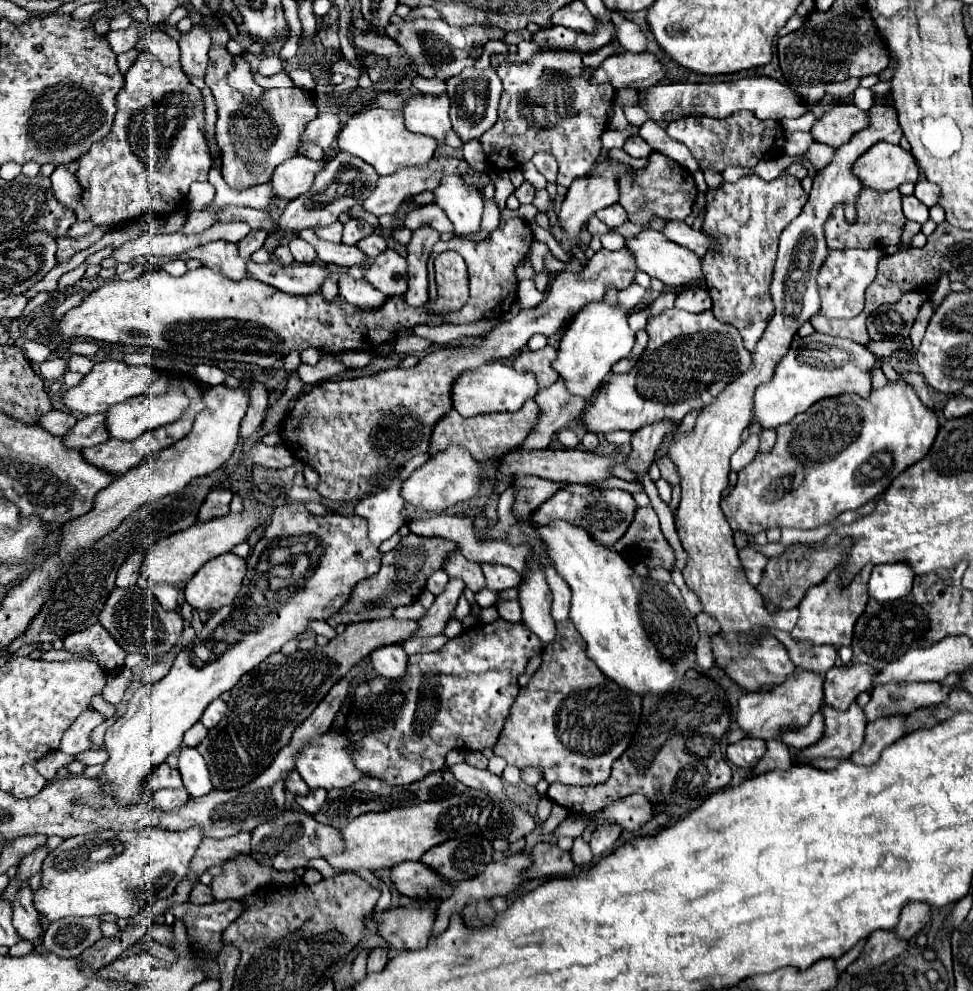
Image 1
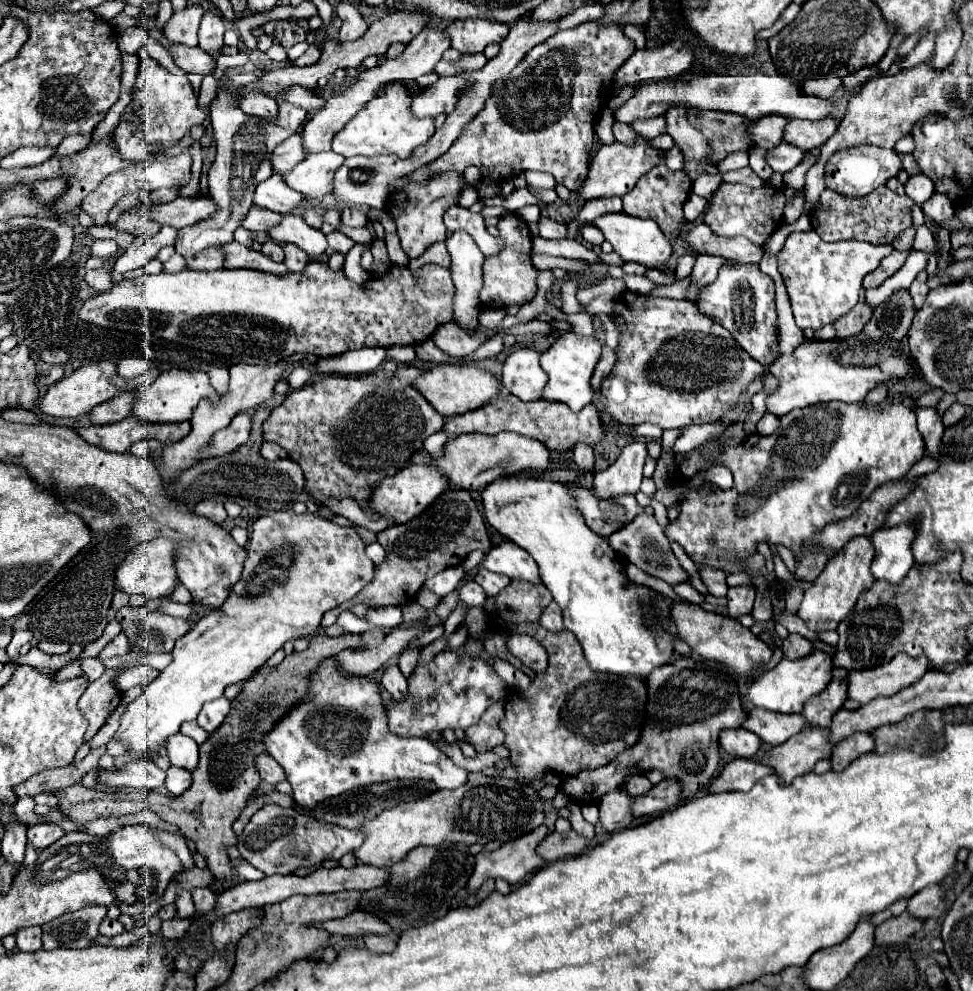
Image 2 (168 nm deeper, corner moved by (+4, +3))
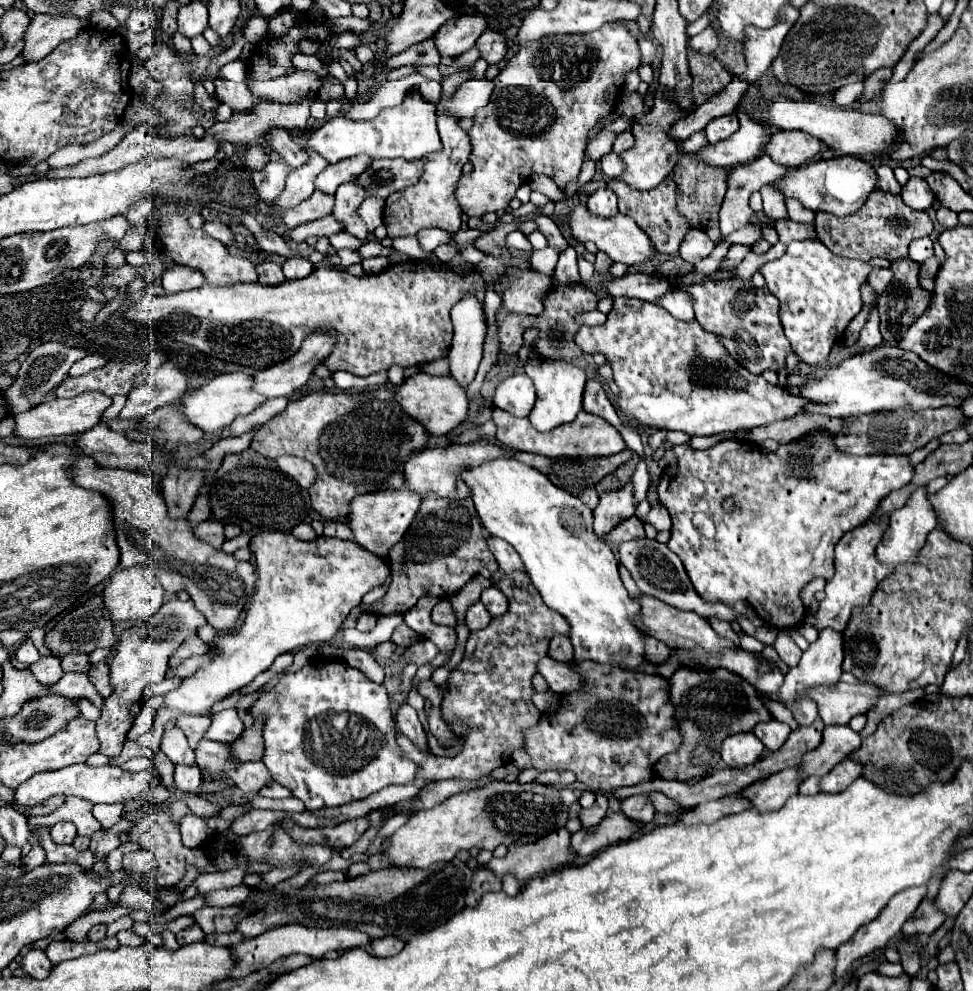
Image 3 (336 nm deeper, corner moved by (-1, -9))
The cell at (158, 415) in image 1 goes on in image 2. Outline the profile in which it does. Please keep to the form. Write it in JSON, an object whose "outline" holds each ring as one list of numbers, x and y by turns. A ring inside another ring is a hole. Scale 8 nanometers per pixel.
{"outline":[[168,370,162,372,150,386,138,388,138,400,134,404,132,414,138,420,146,422,184,422,192,418,200,400,218,400,216,390,210,386,206,372,188,372,188,370]]}

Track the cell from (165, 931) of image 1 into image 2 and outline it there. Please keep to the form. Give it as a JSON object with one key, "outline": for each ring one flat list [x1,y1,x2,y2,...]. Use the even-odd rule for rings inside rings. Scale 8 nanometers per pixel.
{"outline":[[172,918,172,920,166,920,166,922,162,922,162,936,166,940,176,942,176,940,180,940,188,932,190,924,192,924,192,918,184,918,184,920,182,918]]}

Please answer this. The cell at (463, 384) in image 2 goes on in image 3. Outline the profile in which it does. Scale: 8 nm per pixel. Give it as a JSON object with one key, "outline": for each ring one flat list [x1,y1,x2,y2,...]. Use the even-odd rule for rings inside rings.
{"outline":[[419,372,411,378,407,378,401,386,397,386,397,402,403,406,403,410,419,420,425,430,431,436,445,436,457,426,461,426,469,414,471,414,471,402,467,396,467,390,457,384,451,376,431,376,427,372]]}

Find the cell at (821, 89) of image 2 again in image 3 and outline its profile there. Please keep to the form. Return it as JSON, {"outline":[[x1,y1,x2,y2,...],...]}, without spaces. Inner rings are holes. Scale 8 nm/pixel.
{"outline":[[855,82,855,84,847,84,847,86,841,86,839,90,835,90,833,94,833,102,841,108,849,108,857,102,857,98,861,96,863,92,863,82]]}

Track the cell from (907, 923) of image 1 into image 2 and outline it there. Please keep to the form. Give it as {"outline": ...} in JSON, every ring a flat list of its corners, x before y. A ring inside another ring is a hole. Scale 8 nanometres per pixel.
{"outline":[[932,884,908,902,908,912,918,918,940,918,946,912,946,894,940,884]]}

